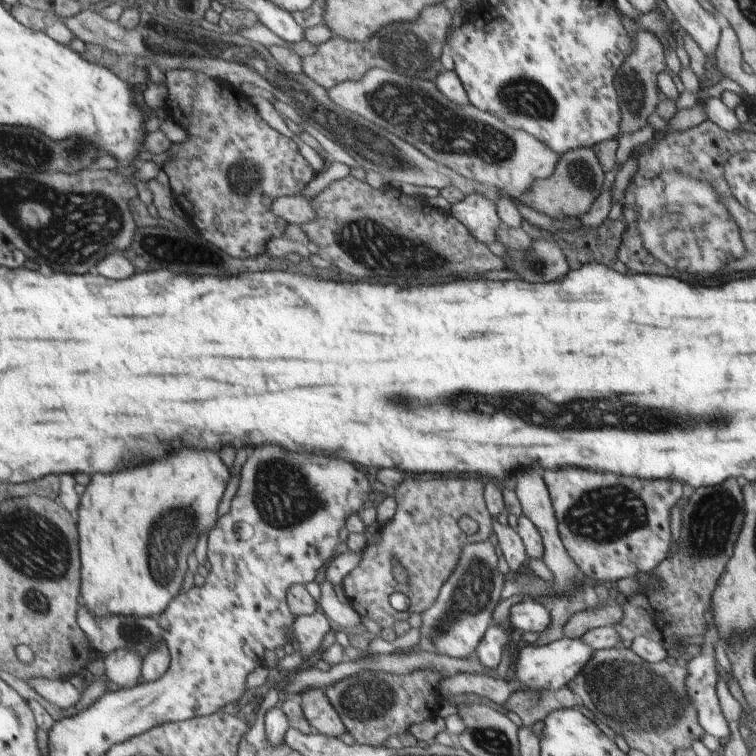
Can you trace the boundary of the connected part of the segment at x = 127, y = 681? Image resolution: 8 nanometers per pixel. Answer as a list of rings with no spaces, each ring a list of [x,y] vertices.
[[[118,649],[106,660],[106,675],[109,680],[131,689],[140,685],[141,666],[143,658],[138,651]]]

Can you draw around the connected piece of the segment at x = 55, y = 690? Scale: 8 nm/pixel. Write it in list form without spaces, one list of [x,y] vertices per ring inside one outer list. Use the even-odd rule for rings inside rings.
[[[34,677],[28,682],[42,698],[60,709],[72,708],[80,702],[82,693],[72,682],[66,679],[49,679],[48,677]]]

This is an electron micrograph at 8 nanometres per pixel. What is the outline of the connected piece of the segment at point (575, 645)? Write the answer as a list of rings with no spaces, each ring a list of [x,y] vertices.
[[[562,638],[543,646],[529,644],[520,650],[514,674],[510,678],[515,678],[522,684],[522,692],[532,689],[555,691],[576,678],[592,655],[593,650],[581,638]]]

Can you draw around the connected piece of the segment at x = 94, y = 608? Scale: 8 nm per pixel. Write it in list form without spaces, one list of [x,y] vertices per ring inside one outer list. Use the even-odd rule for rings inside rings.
[[[180,450],[180,452],[174,452],[174,454],[170,454],[168,456],[168,460],[164,460],[164,464],[162,464],[162,460],[158,460],[158,462],[148,462],[148,464],[144,464],[144,466],[138,466],[138,468],[130,468],[130,470],[124,470],[124,472],[120,472],[120,474],[114,474],[114,476],[104,476],[104,474],[96,474],[94,476],[94,482],[88,486],[88,492],[81,496],[80,507],[79,507],[79,522],[80,522],[80,534],[82,534],[82,556],[84,556],[84,600],[82,600],[82,605],[91,609],[92,614],[95,614],[100,619],[105,619],[106,617],[111,617],[112,615],[134,615],[137,617],[152,617],[157,618],[162,615],[164,611],[167,610],[168,606],[176,598],[180,596],[180,593],[184,592],[184,580],[188,580],[188,568],[192,568],[192,564],[188,564],[188,556],[192,556],[192,550],[194,548],[200,548],[200,540],[204,540],[204,536],[208,536],[208,532],[212,532],[212,529],[215,527],[215,524],[219,523],[220,520],[220,504],[224,504],[224,496],[228,496],[228,484],[232,484],[232,464],[228,464],[228,460],[224,460],[224,456],[220,456],[220,452],[210,452],[210,450]],[[180,508],[186,508],[186,510],[190,510],[190,514],[194,514],[196,512],[196,518],[194,518],[194,522],[192,520],[188,520],[188,516],[186,516],[186,512],[184,510],[180,510]]]

